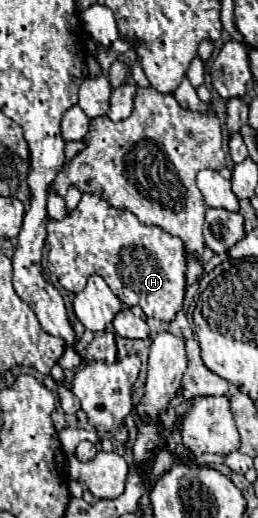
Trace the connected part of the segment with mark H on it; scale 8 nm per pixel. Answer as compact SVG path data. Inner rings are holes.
M85 192L79 206L63 220L47 224L49 272L71 292L81 292L87 278L99 274L111 292L127 306L139 306L149 318L171 322L185 296L185 248L177 236L159 226L147 226L123 208L111 206L101 192Z

